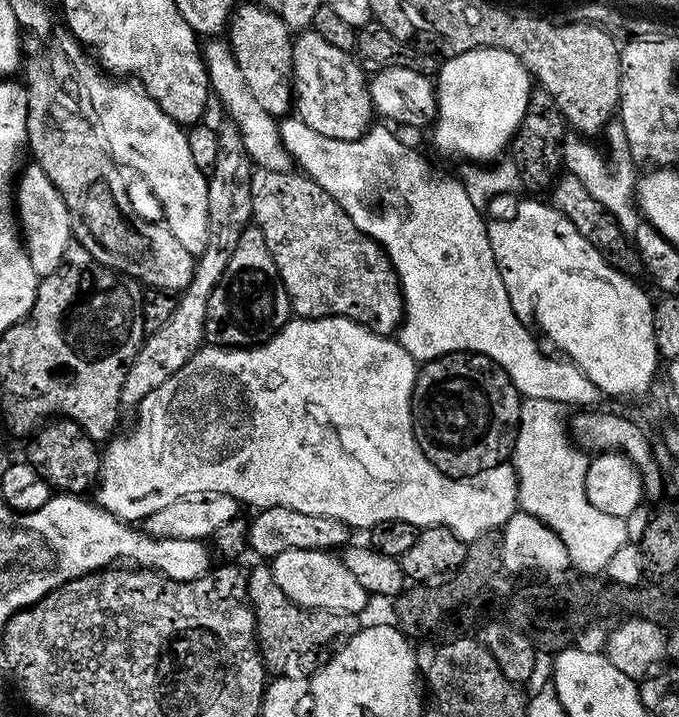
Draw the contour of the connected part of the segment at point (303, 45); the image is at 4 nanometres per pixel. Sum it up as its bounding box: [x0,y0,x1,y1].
[292,31,374,140]

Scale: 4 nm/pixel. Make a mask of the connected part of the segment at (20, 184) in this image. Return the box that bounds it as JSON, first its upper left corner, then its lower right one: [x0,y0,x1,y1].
[14,162,73,277]

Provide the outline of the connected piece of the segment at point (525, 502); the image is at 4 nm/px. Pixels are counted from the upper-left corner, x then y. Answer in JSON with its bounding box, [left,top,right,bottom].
[510,398,629,573]

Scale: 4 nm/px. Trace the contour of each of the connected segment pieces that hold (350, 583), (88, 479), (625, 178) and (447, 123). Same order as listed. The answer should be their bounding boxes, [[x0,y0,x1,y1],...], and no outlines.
[[271,550,370,613],[27,418,101,494],[563,118,642,238],[431,48,530,162]]

